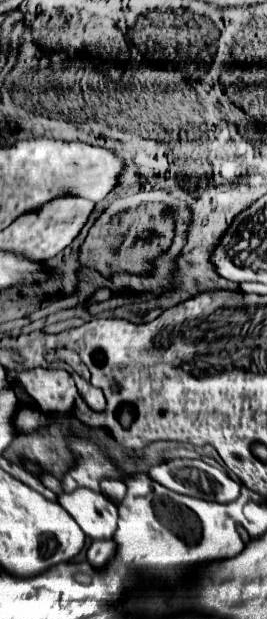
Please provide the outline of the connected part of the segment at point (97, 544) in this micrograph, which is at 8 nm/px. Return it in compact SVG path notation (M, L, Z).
M112 539L110 541L92 541L92 545L88 547L88 563L102 567L114 557L114 551L116 551L116 545Z

